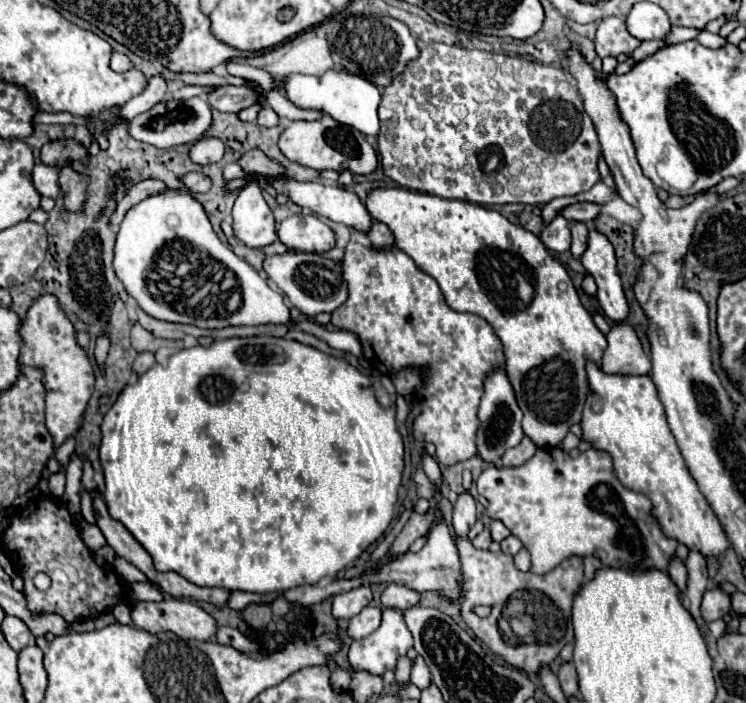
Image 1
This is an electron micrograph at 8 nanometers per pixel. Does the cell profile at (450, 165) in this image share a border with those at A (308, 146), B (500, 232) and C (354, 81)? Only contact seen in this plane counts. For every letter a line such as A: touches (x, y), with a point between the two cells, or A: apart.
A: touches (377, 153)
B: touches (442, 197)
C: touches (378, 115)

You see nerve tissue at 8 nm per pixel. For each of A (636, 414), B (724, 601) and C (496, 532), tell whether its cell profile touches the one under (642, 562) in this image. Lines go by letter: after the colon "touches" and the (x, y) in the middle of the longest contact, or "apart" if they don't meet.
A: touches (636, 492)
B: apart
C: touches (503, 524)

